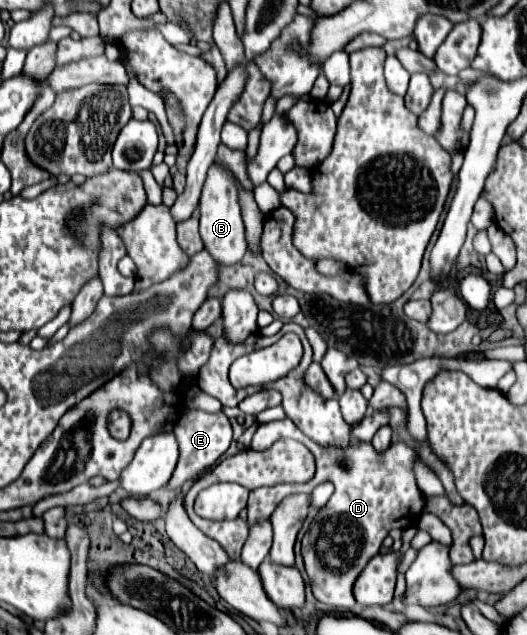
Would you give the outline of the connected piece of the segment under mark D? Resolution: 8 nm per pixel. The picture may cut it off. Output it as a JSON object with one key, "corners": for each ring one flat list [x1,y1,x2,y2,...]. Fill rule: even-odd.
{"corners":[[289,418,259,424,251,448,265,450,279,438,293,438,305,444,311,454,315,456,317,470,315,476,305,484,281,484,269,488,257,488,249,494,249,522,259,522,271,516,275,506,289,494,295,492,311,492,319,482,331,480,335,484,335,492,329,502,319,510,307,536,303,538,303,562,305,572,311,582,313,596,331,606,351,610,355,606,353,598,353,582,365,568,365,564,379,552,385,536,394,528,409,528,416,523,425,498,419,490,415,476,413,476,413,458,417,454,415,446,409,442,393,442,383,456,373,450,371,444,359,442,357,446,347,448,323,448,317,442,309,440],[391,462,391,464,389,464]]}

